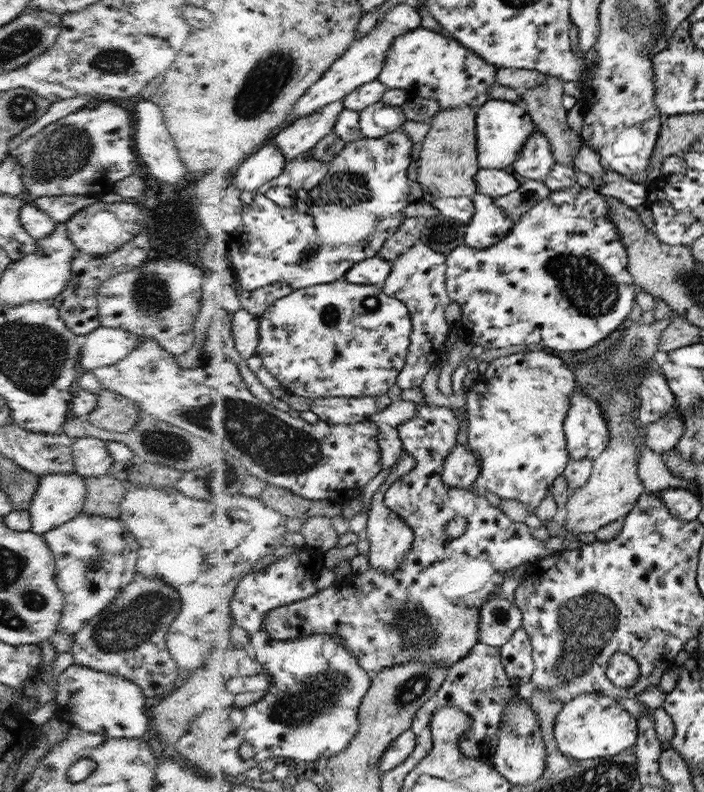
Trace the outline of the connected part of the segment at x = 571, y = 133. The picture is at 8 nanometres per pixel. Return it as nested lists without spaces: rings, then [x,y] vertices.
[[[546,77],[545,83],[537,87],[527,88],[520,91],[521,103],[532,116],[537,130],[546,137],[554,153],[554,160],[561,165],[570,166],[574,169],[573,158],[582,146],[581,135],[568,127],[566,122],[567,110],[562,107],[562,98],[566,96],[563,91],[564,81],[558,77]]]

